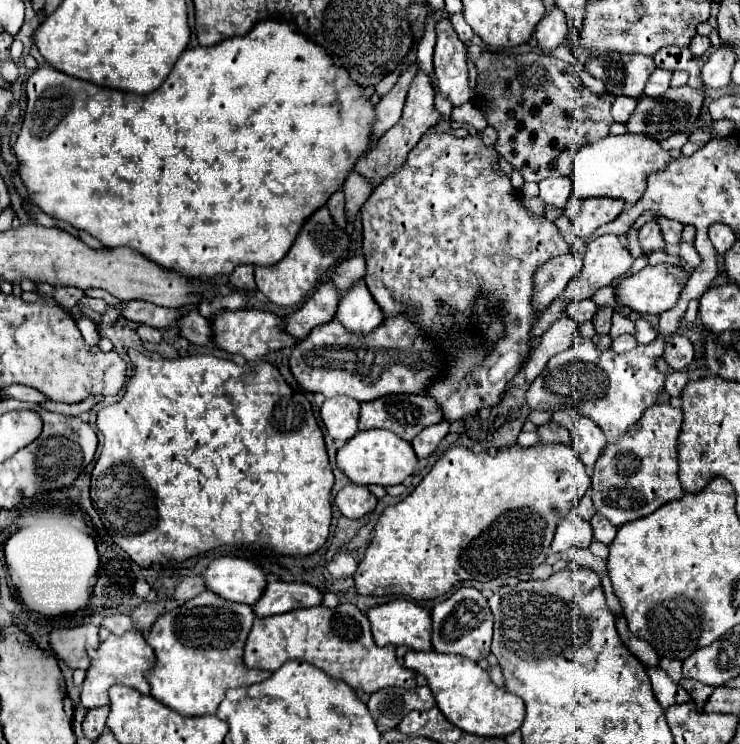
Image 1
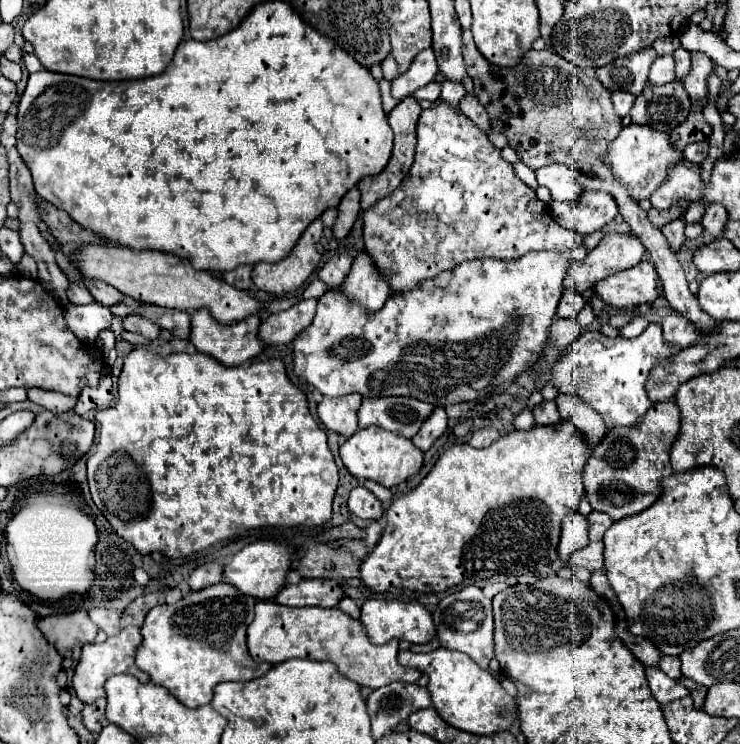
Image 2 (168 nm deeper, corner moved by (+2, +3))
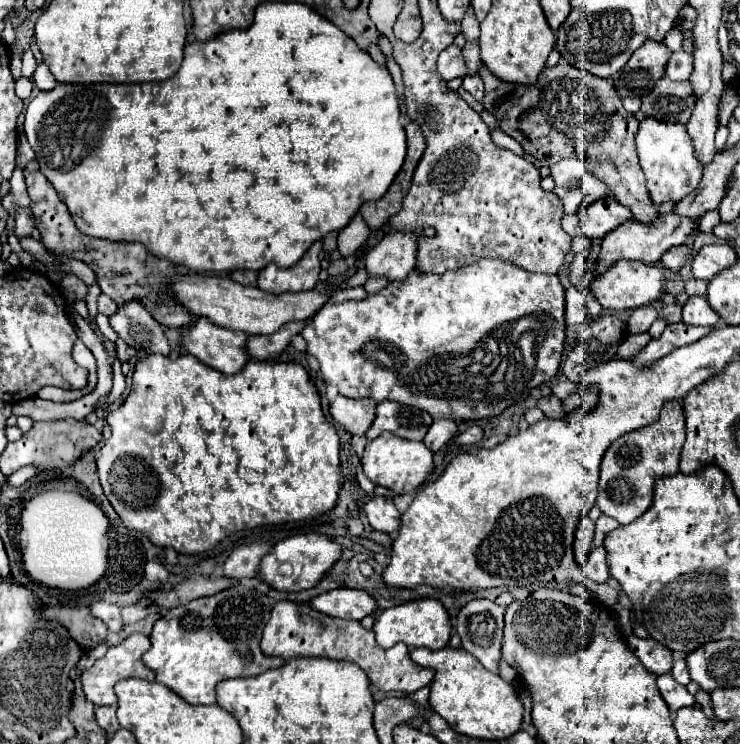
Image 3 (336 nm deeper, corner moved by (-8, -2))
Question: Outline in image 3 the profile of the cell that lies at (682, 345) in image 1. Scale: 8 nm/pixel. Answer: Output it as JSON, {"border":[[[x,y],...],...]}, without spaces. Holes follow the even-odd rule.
{"border":[[[692,296],[682,308],[682,322],[692,326],[718,326],[720,316],[708,306],[708,300],[702,296]]]}

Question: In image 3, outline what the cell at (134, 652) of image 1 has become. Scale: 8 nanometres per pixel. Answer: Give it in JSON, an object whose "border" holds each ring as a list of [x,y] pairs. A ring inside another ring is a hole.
{"border":[[[132,634],[128,636],[124,642],[116,644],[116,646],[110,646],[108,652],[94,662],[92,668],[84,670],[80,680],[82,680],[82,690],[86,694],[86,698],[94,704],[94,706],[110,706],[110,704],[116,704],[116,694],[114,694],[114,684],[118,680],[124,680],[124,678],[142,678],[142,680],[148,680],[152,682],[154,680],[154,672],[150,668],[144,666],[142,662],[142,654],[150,648],[150,640],[148,636],[144,634]]]}

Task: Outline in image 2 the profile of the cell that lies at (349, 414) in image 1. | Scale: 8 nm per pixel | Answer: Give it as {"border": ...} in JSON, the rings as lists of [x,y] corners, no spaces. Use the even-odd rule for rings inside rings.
{"border":[[[352,393],[344,397],[324,397],[318,403],[318,417],[326,425],[344,437],[352,437],[358,429],[356,411],[362,403],[362,395]]]}

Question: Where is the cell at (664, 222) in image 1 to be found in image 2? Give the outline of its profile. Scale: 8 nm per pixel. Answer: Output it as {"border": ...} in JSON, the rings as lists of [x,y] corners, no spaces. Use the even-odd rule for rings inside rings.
{"border":[[[676,219],[676,221],[668,223],[666,227],[662,227],[662,233],[664,233],[664,237],[668,239],[668,245],[670,245],[672,251],[678,251],[678,249],[684,245],[684,241],[686,241],[686,237],[684,237],[684,227],[686,227],[684,219]]]}

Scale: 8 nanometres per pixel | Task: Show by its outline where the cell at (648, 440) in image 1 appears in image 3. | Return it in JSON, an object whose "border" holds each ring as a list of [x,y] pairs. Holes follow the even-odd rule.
{"border":[[[672,400],[664,404],[658,422],[628,432],[620,436],[614,444],[610,444],[610,448],[602,458],[596,506],[606,516],[612,516],[620,524],[630,524],[636,518],[640,518],[648,510],[654,498],[654,486],[648,486],[650,484],[648,478],[658,480],[662,476],[674,476],[676,472],[680,472],[678,460],[684,444],[684,434],[686,432],[684,432],[682,404]]]}

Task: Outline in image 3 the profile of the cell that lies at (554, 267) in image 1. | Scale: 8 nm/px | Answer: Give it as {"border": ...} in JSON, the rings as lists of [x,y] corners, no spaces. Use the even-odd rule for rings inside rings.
{"border":[[[480,260],[472,266],[464,266],[458,270],[448,270],[444,274],[422,274],[418,270],[410,272],[408,280],[388,284],[376,294],[368,294],[366,300],[346,300],[340,304],[324,306],[320,308],[310,322],[308,328],[302,330],[302,336],[308,344],[308,354],[314,356],[320,364],[320,374],[326,384],[334,384],[340,394],[350,398],[374,398],[376,402],[392,400],[400,404],[408,404],[420,410],[426,410],[432,418],[452,418],[452,420],[478,420],[478,418],[490,418],[498,416],[506,406],[512,406],[524,396],[528,396],[534,388],[548,382],[560,366],[562,350],[564,350],[564,288],[560,284],[560,278],[556,274],[534,274],[524,272],[522,268],[514,266],[512,262],[504,260]],[[494,350],[494,358],[490,364],[484,364],[484,356],[488,358],[488,352]]]}

